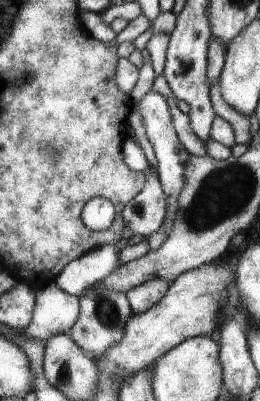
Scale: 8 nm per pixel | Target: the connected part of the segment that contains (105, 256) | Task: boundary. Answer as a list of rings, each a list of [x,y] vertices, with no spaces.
[[[115,243],[93,248],[68,262],[54,282],[62,292],[79,297],[84,288],[90,288],[92,284],[100,282],[119,267],[118,254]]]

